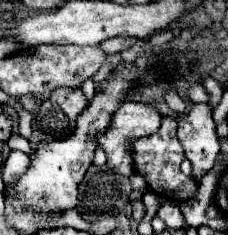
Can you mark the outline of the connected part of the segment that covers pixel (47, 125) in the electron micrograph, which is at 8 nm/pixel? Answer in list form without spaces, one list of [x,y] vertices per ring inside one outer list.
[[[56,88],[50,98],[40,104],[36,128],[54,138],[68,138],[84,108],[86,98],[80,88]]]

